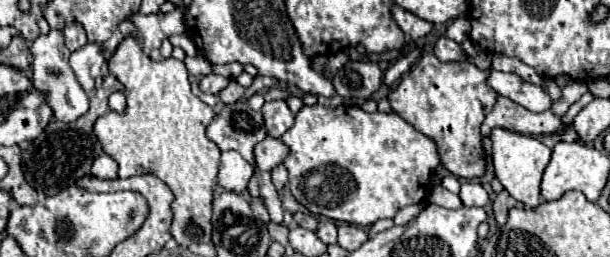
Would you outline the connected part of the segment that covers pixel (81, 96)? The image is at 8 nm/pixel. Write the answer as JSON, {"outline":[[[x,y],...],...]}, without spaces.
{"outline":[[[49,30],[49,34],[41,34],[31,44],[31,68],[33,68],[33,86],[35,90],[45,98],[45,102],[51,106],[55,120],[61,122],[75,122],[79,116],[83,116],[89,108],[89,96],[77,82],[77,76],[73,74],[69,66],[69,50],[63,42],[61,30]]]}

